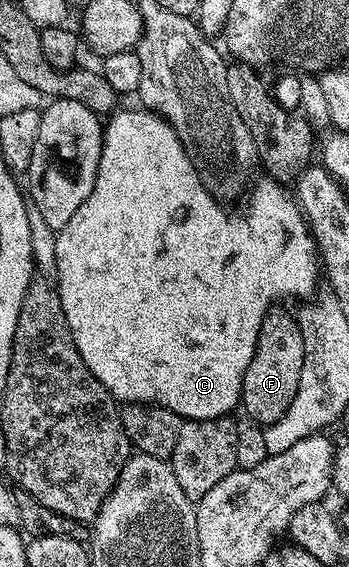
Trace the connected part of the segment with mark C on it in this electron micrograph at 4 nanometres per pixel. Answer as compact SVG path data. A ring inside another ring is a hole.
M138 110L139 112L122 112L116 111L114 115L106 121L103 129L103 149L101 150L101 162L97 170L97 178L93 182L93 190L89 190L89 198L85 198L85 202L81 202L81 206L77 206L77 214L73 214L73 218L69 218L69 222L65 222L65 226L58 229L55 237L55 245L57 246L57 294L61 298L61 310L65 310L65 322L69 322L69 330L73 334L73 342L79 351L79 357L85 362L85 366L89 366L89 370L93 374L93 378L97 378L105 386L105 390L109 390L116 401L123 404L156 404L162 408L173 410L173 414L177 414L183 420L208 420L209 418L217 418L218 416L226 416L234 413L237 408L237 397L243 390L243 375L249 366L249 362L255 353L257 346L257 338L261 330L261 322L267 317L268 312L272 311L273 306L278 300L287 300L290 296L307 296L315 286L315 279L320 279L321 264L317 259L317 249L315 239L311 236L311 230L307 227L307 221L303 219L303 214L299 210L299 205L295 202L295 197L290 191L287 192L282 183L270 178L259 180L255 184L255 189L251 193L248 191L247 196L247 213L242 216L239 212L230 212L227 208L222 208L220 201L216 199L210 188L203 183L203 179L199 177L199 172L193 166L193 162L189 162L189 154L185 154L185 146L181 146L181 138L177 138L177 134L173 130L173 126L169 126L169 122L163 117L150 110Z

